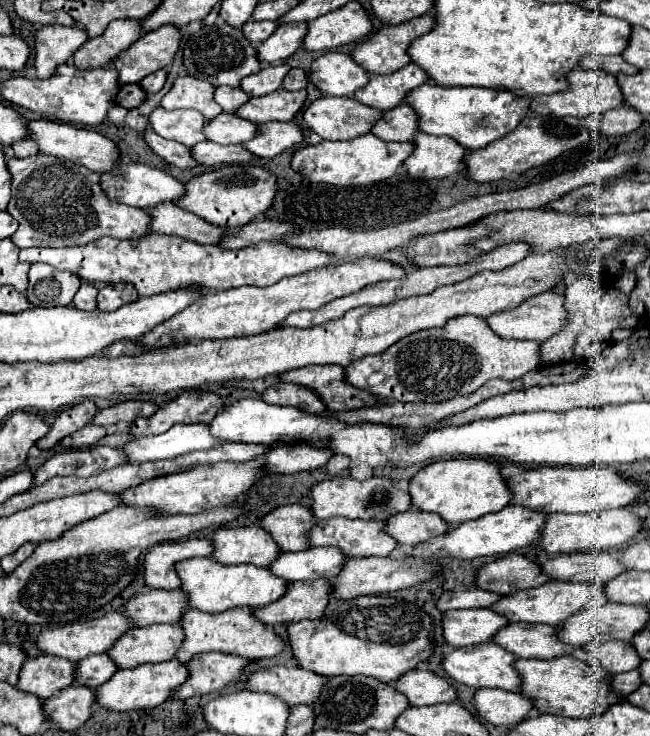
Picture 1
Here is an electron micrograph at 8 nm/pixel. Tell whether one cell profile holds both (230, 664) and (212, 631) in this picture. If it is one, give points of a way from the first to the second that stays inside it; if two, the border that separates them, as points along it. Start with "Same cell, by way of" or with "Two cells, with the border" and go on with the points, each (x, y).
Two cells, with the border (183, 662), (193, 659), (194, 655), (200, 653), (204, 654), (207, 652), (220, 652), (227, 653), (228, 655), (237, 655), (250, 661)

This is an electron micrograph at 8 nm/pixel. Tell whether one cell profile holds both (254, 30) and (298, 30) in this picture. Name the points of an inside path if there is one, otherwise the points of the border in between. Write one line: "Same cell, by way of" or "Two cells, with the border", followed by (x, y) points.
Two cells, with the border (255, 48), (261, 45), (262, 41), (270, 38), (277, 25)

